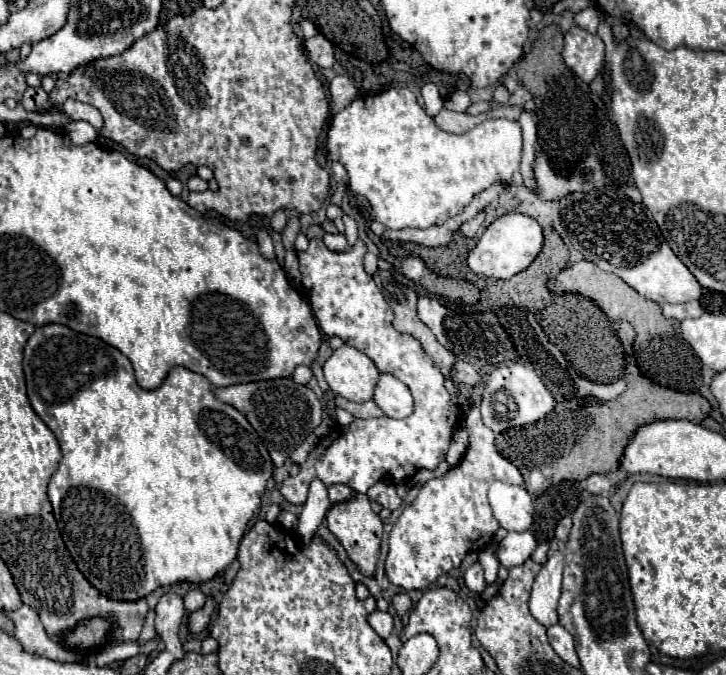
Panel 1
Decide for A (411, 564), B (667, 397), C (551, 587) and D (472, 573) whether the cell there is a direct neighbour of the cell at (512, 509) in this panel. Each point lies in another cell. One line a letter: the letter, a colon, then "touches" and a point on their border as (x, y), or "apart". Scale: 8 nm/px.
A: touches (490, 503)
B: touches (528, 491)
C: apart
D: apart

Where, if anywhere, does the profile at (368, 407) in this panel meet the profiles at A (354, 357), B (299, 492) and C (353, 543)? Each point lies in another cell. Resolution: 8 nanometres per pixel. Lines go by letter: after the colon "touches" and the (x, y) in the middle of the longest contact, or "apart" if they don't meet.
A: touches (351, 400)
B: touches (370, 417)
C: apart

